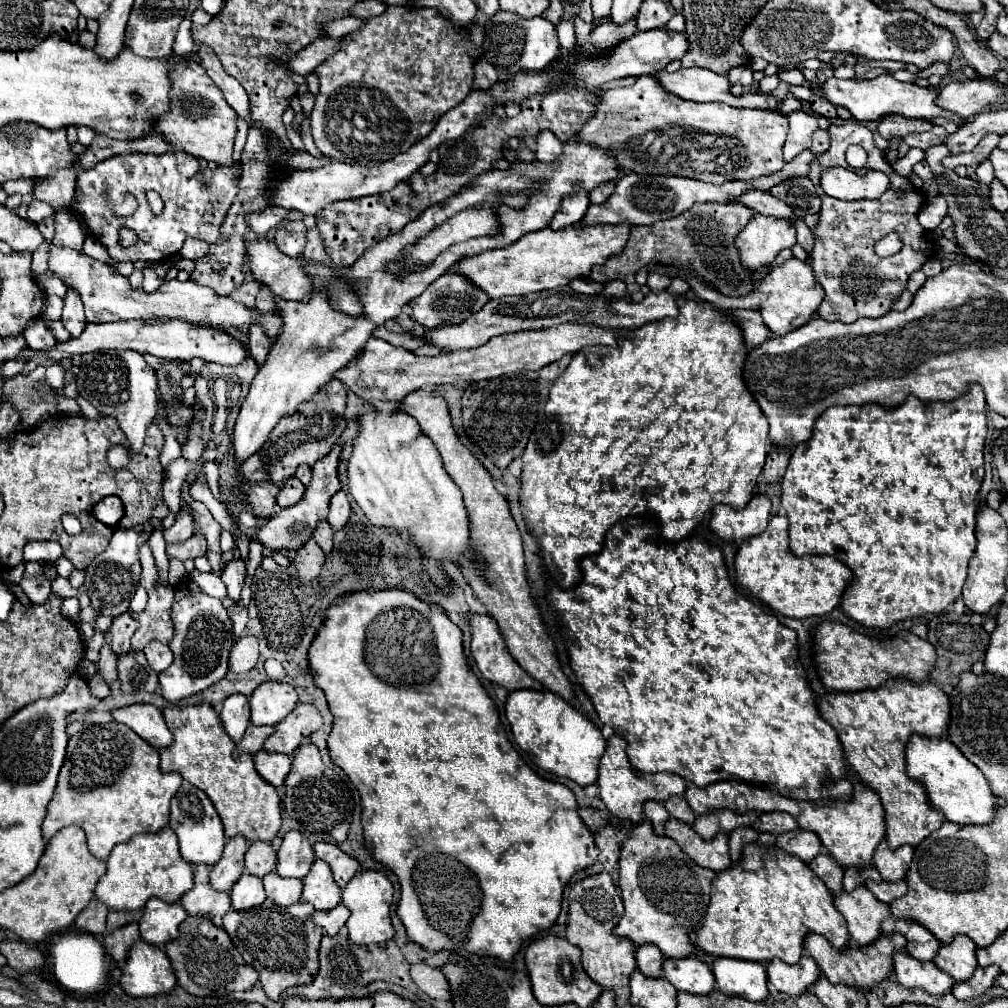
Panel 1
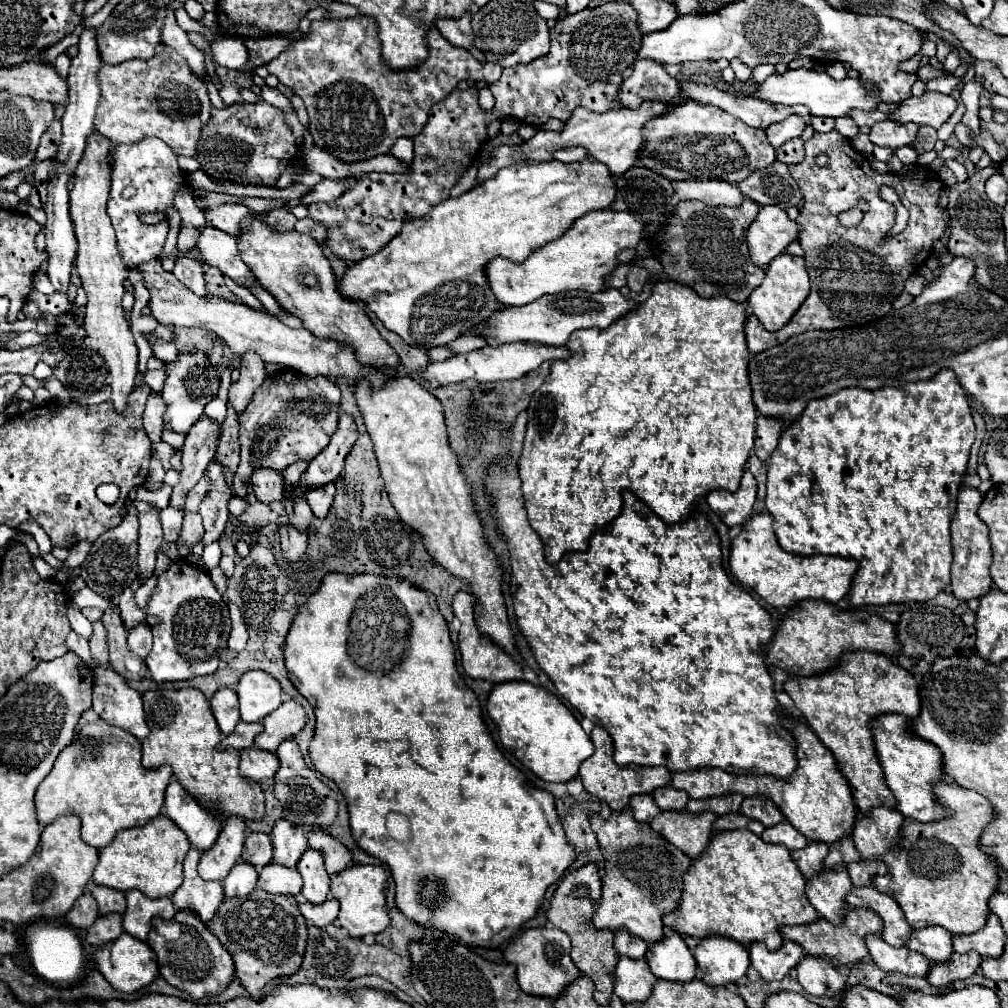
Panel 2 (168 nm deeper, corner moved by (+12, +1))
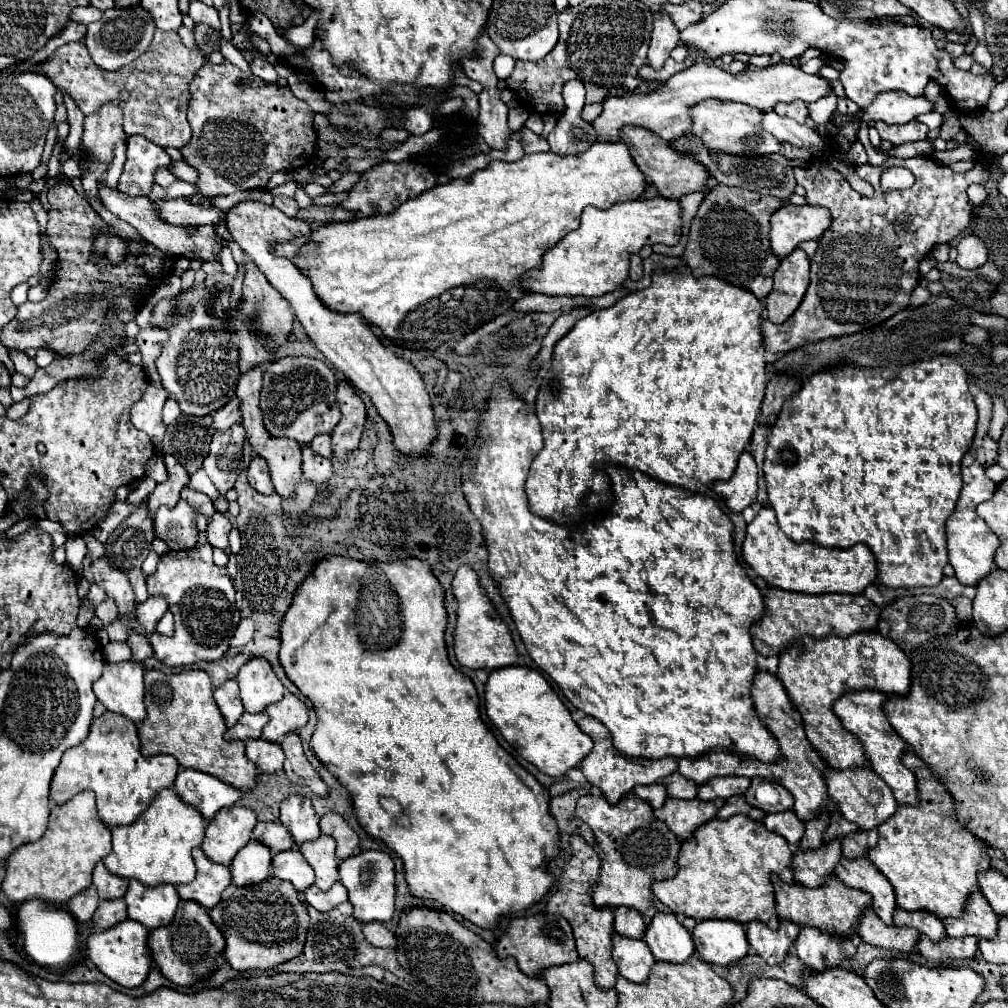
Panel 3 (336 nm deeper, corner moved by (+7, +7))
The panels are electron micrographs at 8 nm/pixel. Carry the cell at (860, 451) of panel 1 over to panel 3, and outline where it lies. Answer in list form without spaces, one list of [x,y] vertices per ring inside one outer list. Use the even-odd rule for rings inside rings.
[[[935,357],[921,361],[913,367],[897,369],[861,369],[843,367],[817,375],[801,387],[799,395],[785,401],[777,419],[769,431],[769,443],[765,451],[765,481],[769,493],[769,505],[775,509],[779,527],[793,541],[813,541],[821,547],[849,549],[851,545],[863,543],[871,549],[877,559],[877,583],[891,589],[913,589],[913,587],[935,587],[943,579],[943,567],[947,565],[947,535],[945,521],[953,513],[957,497],[961,493],[961,459],[971,449],[977,427],[977,407],[969,393],[967,373],[955,357]]]

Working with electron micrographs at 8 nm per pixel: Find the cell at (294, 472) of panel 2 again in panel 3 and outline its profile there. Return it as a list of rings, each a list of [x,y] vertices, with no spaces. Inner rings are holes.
[[[319,435],[309,443],[309,447],[315,449],[315,453],[321,455],[321,457],[331,457],[331,447],[329,445],[331,445],[331,437],[329,435]]]

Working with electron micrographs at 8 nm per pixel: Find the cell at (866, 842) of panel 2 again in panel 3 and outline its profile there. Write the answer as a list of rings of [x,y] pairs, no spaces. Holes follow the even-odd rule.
[[[827,767],[825,783],[827,783],[827,791],[829,791],[831,799],[835,799],[839,803],[839,811],[843,813],[843,817],[847,821],[855,823],[861,831],[871,831],[877,825],[885,823],[899,807],[895,797],[893,797],[893,791],[871,769],[843,769],[843,771],[837,771],[837,769]]]

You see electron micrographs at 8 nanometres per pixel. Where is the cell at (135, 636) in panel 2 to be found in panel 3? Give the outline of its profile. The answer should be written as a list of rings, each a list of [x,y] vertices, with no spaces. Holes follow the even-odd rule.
[[[149,597],[145,603],[137,605],[137,621],[145,637],[155,633],[155,627],[165,611],[167,611],[167,601],[163,597]]]

